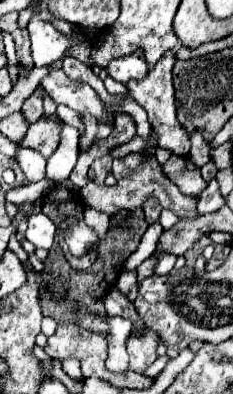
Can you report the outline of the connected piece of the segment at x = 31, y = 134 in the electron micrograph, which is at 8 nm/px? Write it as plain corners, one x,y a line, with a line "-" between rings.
57,114
51,116
41,116
37,122
33,122
23,138
23,142
19,142
21,146
29,146
39,150
45,158
49,158
53,154
53,150
59,144
61,138
61,128
63,128
63,120

